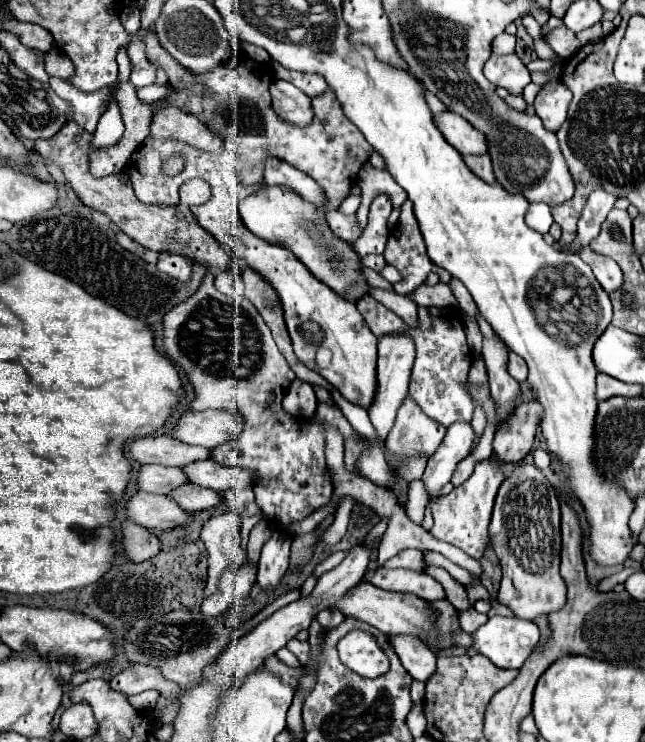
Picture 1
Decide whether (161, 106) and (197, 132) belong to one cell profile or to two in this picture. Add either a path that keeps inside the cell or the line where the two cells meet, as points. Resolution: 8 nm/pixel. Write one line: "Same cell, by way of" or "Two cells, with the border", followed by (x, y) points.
Same cell, by way of (178, 121)

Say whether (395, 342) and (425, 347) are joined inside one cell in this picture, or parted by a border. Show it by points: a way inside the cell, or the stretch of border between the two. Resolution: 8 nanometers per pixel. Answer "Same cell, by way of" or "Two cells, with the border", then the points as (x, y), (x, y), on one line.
Two cells, with the border (378, 338), (385, 334), (401, 332), (413, 337), (416, 358), (413, 362), (411, 381), (409, 382), (409, 394)

